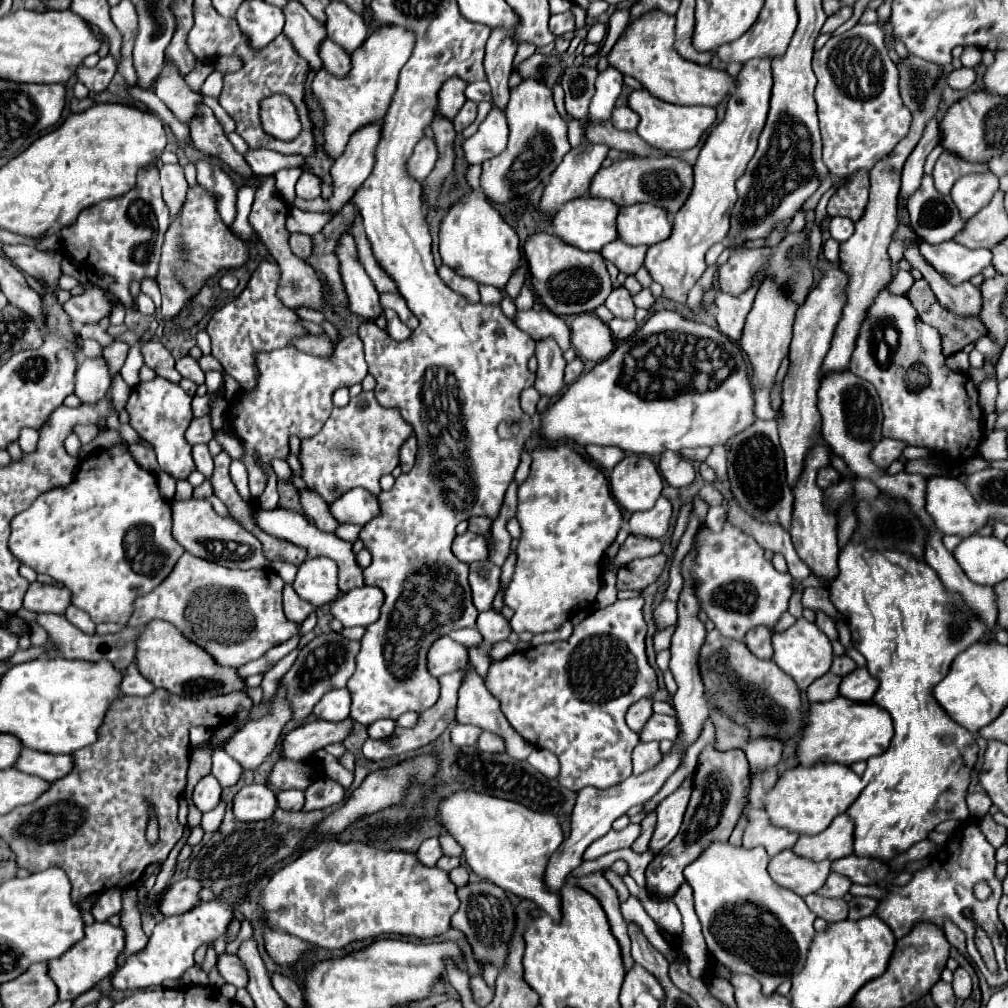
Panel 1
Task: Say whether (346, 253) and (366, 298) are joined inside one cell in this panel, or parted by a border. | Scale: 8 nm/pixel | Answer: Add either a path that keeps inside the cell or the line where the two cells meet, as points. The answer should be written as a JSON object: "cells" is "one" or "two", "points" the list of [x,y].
{"cells":"one","points":[[357,275]]}

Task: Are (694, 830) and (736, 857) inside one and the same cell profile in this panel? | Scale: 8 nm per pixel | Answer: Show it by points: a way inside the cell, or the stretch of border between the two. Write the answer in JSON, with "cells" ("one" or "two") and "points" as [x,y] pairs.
{"cells":"two","points":[[686,881],[684,875],[685,868],[692,864],[696,857],[699,857],[715,842],[723,843],[729,841]]}

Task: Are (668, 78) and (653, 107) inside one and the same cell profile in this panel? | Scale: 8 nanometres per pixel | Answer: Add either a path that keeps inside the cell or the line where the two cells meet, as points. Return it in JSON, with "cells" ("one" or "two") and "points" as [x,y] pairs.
{"cells":"two","points":[[644,87],[653,96],[671,104],[715,107]]}

